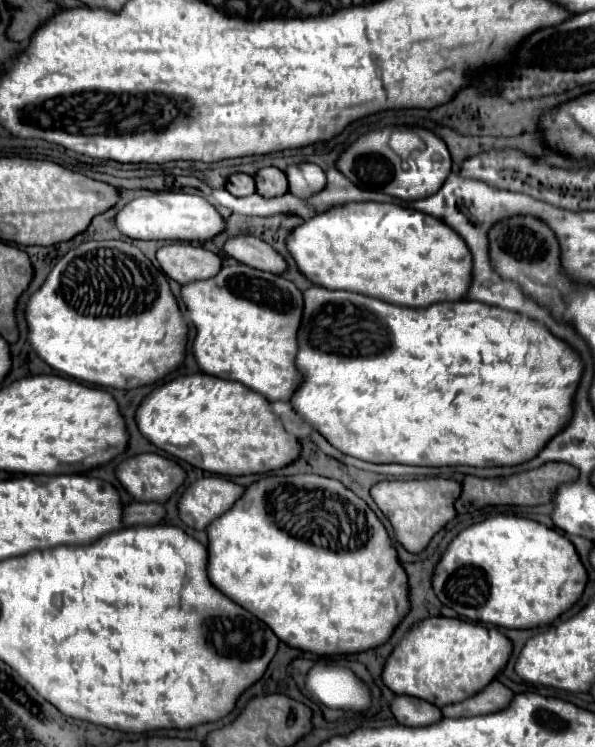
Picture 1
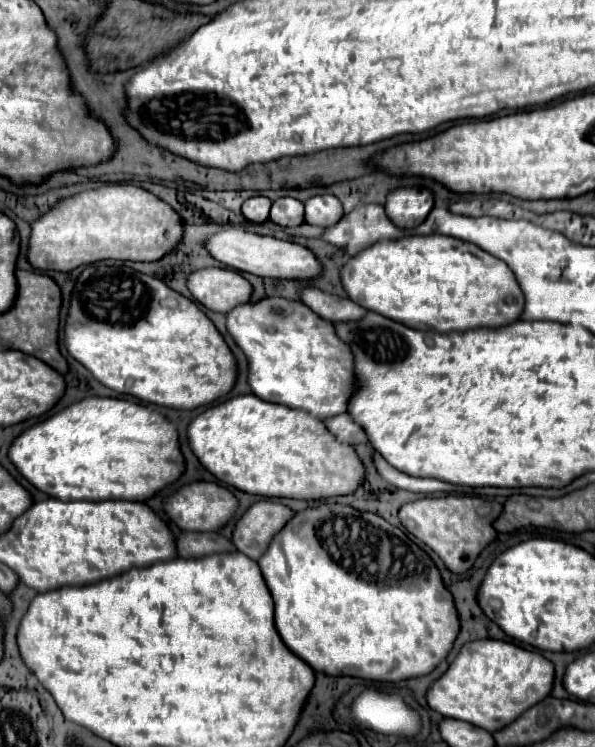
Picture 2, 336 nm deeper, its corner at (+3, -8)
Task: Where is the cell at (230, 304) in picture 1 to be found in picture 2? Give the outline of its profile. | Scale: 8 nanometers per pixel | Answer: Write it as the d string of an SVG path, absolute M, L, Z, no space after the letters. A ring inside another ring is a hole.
M267 297L259 303L239 305L227 313L227 329L249 359L249 385L257 397L269 403L283 403L285 407L303 409L319 419L329 419L347 411L347 403L357 389L355 361L351 347L337 337L333 321L319 317L305 303Z

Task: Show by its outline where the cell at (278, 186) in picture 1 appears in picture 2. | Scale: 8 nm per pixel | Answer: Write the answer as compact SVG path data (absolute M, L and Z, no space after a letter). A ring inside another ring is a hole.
M283 197L273 201L271 207L271 221L281 227L297 227L305 221L303 203L293 197Z

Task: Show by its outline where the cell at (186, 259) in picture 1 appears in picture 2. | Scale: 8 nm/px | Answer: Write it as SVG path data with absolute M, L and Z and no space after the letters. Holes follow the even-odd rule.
M207 267L189 275L187 287L193 297L209 311L227 313L251 299L251 283L237 271L225 267Z

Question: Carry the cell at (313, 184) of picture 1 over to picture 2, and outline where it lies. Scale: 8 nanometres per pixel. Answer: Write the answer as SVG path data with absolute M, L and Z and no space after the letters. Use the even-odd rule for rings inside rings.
M317 195L305 203L305 221L327 229L343 217L343 207L335 195Z

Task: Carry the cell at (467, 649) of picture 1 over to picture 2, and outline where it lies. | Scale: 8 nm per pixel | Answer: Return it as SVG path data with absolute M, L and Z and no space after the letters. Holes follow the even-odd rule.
M485 639L465 645L447 673L427 693L431 709L451 719L463 719L487 731L507 727L523 711L543 701L553 689L555 667L541 653L527 651L509 641Z

